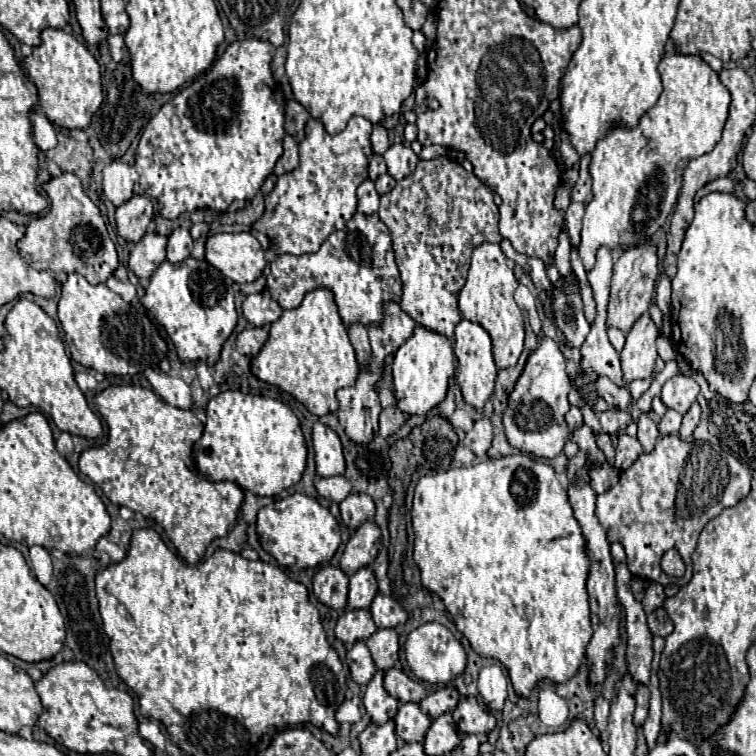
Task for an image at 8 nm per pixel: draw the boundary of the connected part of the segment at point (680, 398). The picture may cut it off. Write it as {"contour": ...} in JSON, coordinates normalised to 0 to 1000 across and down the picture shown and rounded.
{"contour":[[[893,496],[888,499],[874,517],[874,528],[885,541],[893,541],[898,546],[909,546],[911,538],[919,533],[925,522],[925,509],[909,499],[909,496]]]}

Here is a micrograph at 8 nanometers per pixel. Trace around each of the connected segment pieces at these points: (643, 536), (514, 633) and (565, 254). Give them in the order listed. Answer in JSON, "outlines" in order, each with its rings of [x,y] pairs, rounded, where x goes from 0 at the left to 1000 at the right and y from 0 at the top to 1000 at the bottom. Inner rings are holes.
{"outlines":[[[[880,575],[869,583],[866,594],[861,599],[845,602],[845,607],[821,626],[819,639],[803,647],[800,652],[790,655],[790,687],[800,697],[806,716],[819,716],[827,724],[829,731],[829,750],[837,761],[858,769],[869,769],[874,774],[896,774],[903,776],[914,769],[914,731],[922,724],[922,710],[930,702],[930,697],[948,684],[956,673],[972,671],[980,660],[988,657],[993,649],[993,626],[985,615],[980,615],[967,599],[956,597],[954,591],[943,591],[938,583],[901,583],[896,575]],[[896,726],[903,737],[903,745],[909,750],[906,763],[888,766],[882,763],[872,742],[880,729]]],[[[687,599],[687,602],[660,604],[660,607],[644,607],[626,618],[607,618],[607,620],[594,620],[589,626],[560,628],[549,644],[544,684],[546,684],[544,692],[546,692],[546,702],[549,702],[549,731],[546,734],[557,753],[560,774],[583,790],[583,795],[589,798],[591,808],[597,811],[604,832],[618,843],[618,848],[623,851],[628,864],[634,864],[639,869],[652,869],[668,880],[684,919],[700,922],[705,909],[716,898],[726,898],[731,903],[747,903],[763,890],[766,880],[774,872],[771,858],[776,858],[776,848],[782,848],[782,837],[784,837],[782,821],[779,821],[776,779],[774,779],[779,742],[776,742],[776,734],[771,726],[771,708],[769,708],[766,692],[758,684],[755,668],[750,663],[750,647],[737,634],[737,626],[731,623],[731,618],[721,615],[716,607],[708,607],[702,599]]],[[[745,306],[739,311],[739,324],[737,324],[737,332],[734,332],[734,351],[737,351],[737,358],[745,364],[745,361],[755,361],[758,364],[758,351],[755,351],[755,319],[753,319],[753,311],[750,306]]]]}

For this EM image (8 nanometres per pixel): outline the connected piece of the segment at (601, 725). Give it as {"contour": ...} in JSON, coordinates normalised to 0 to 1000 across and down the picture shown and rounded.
{"contour":[[[798,919],[787,925],[787,959],[795,967],[795,980],[800,985],[800,962],[803,962],[803,948],[806,948],[806,927],[800,927]]]}

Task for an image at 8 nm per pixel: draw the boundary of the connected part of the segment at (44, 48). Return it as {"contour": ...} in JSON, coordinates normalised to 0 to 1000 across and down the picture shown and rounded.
{"contour":[[[60,38],[57,57],[44,65],[33,78],[33,91],[52,120],[52,144],[70,165],[86,171],[112,171],[120,155],[136,136],[134,89],[126,81],[115,60],[104,57],[94,44],[83,38]]]}

